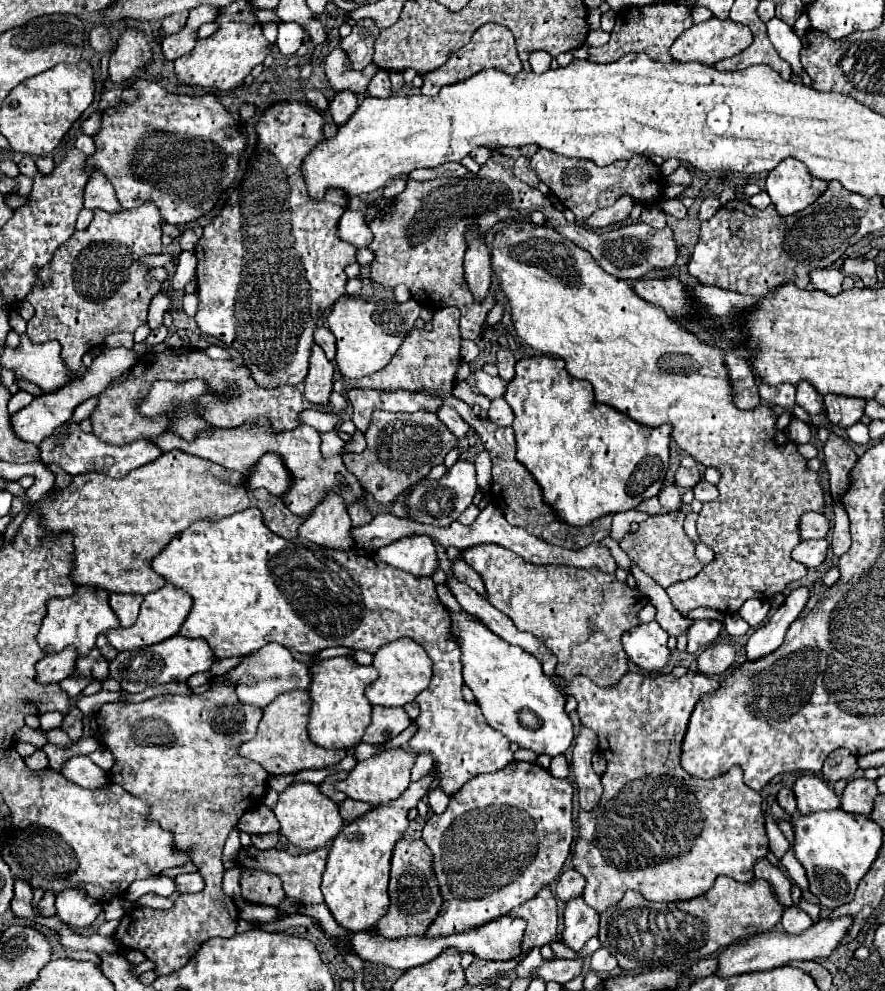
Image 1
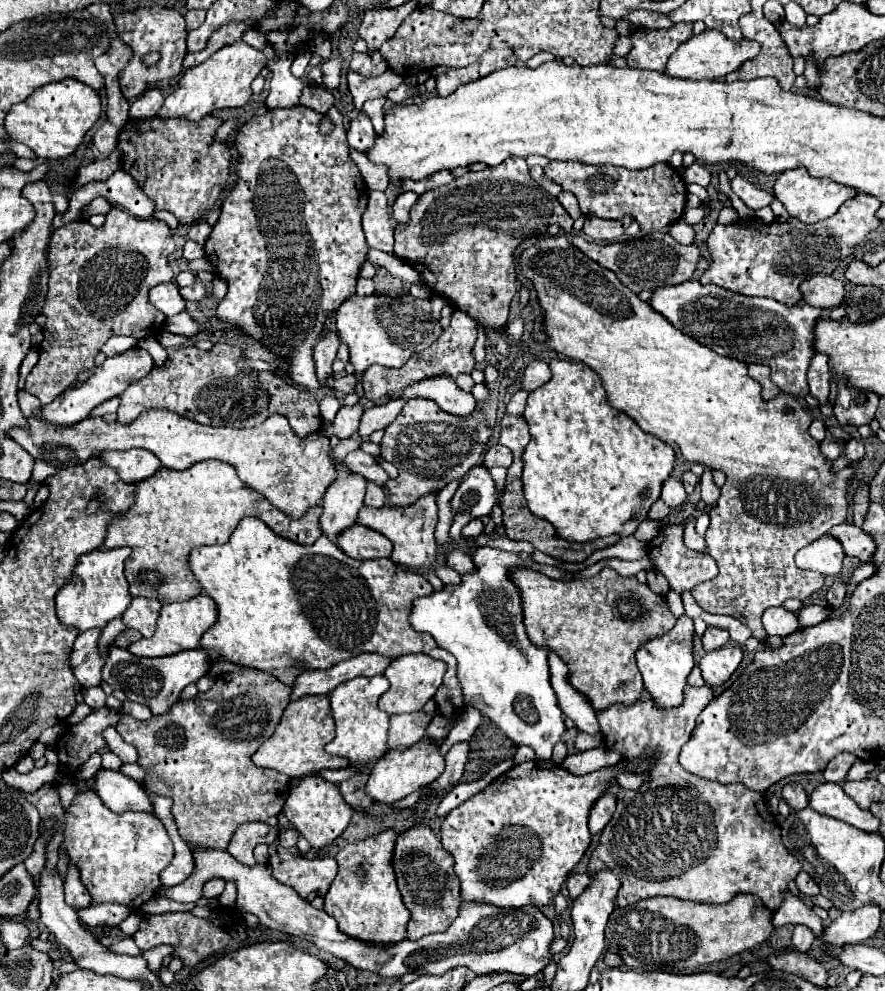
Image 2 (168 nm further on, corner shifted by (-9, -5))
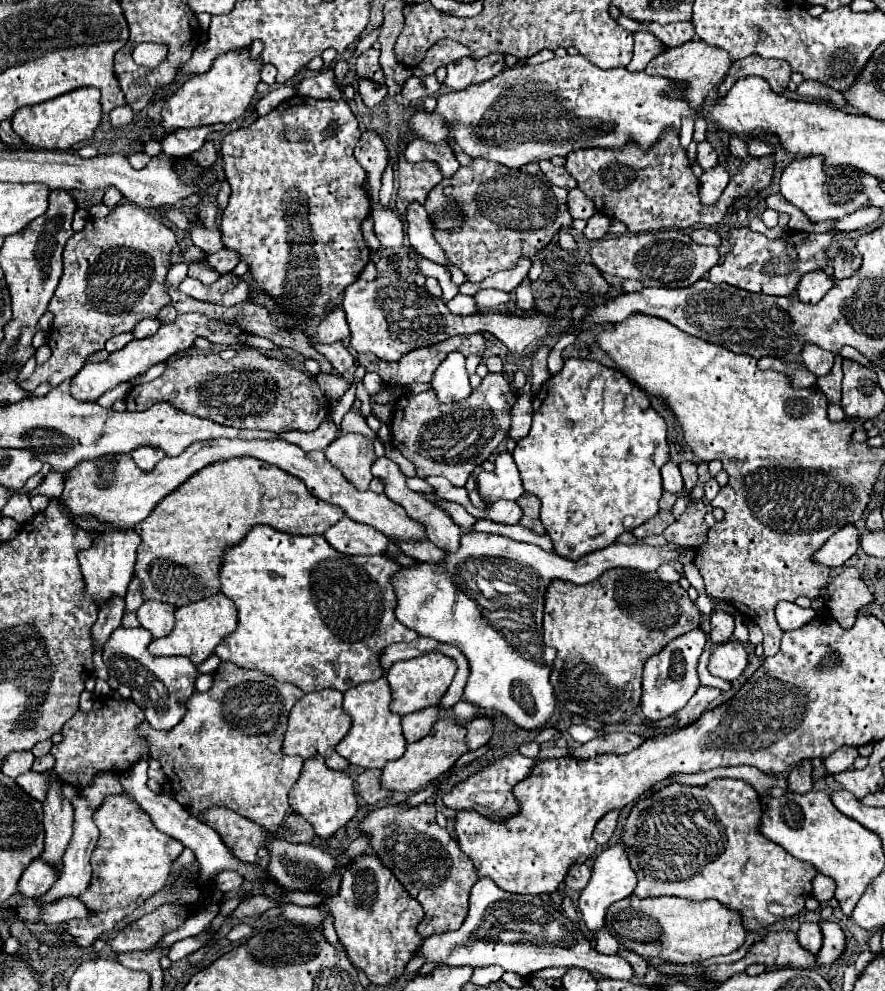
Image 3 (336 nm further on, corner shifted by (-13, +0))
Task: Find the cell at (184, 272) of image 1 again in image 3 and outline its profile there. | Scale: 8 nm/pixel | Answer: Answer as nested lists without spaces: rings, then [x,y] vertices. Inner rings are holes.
[[[226,273],[226,275],[220,277],[220,281],[216,281],[210,287],[202,285],[198,279],[186,277],[180,283],[180,291],[186,293],[186,295],[192,295],[194,299],[200,299],[200,301],[232,307],[232,305],[242,303],[242,301],[248,299],[250,287],[242,277],[238,277],[234,273]]]

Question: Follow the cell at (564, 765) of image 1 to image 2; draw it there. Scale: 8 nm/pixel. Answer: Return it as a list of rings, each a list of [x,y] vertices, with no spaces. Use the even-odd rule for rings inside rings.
[[[592,748],[592,750],[568,756],[562,762],[562,766],[574,776],[584,776],[584,774],[600,770],[604,766],[614,766],[616,762],[620,762],[620,754],[608,752],[606,748]]]

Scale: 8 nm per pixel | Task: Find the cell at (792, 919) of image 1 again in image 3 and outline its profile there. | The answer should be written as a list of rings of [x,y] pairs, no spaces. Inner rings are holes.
[[[802,923],[798,929],[798,941],[806,951],[816,955],[820,951],[820,945],[822,945],[820,925],[818,923]]]

